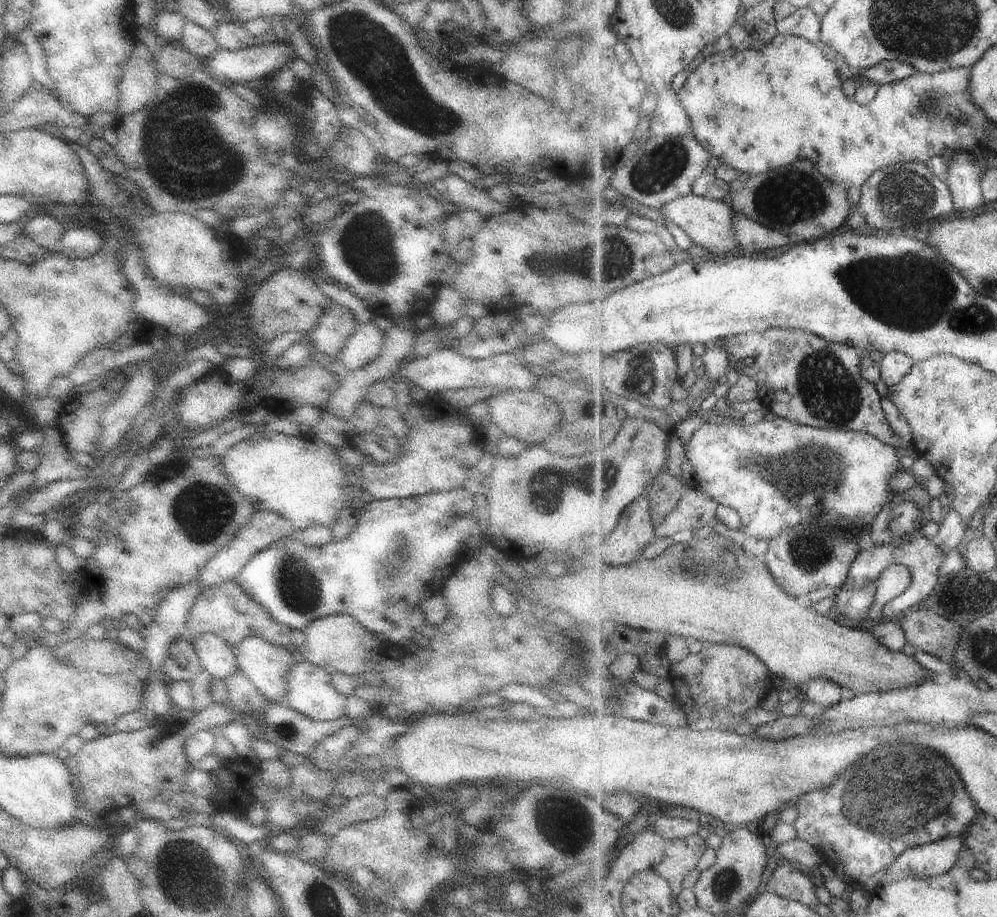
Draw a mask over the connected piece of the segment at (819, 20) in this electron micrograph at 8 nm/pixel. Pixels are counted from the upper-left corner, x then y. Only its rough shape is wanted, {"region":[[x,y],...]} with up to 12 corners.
{"region":[[802,7],[778,21],[779,34],[820,41],[823,18]]}

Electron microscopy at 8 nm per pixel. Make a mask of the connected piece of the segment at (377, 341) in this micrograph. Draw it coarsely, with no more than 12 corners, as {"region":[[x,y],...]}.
{"region":[[373,320],[346,340],[338,360],[362,370],[380,356],[386,332]]}

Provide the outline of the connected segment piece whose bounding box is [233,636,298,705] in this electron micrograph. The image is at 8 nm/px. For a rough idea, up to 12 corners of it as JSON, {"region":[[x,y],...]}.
{"region":[[248,636],[233,650],[270,702],[286,705],[286,674],[298,662],[281,646]]}

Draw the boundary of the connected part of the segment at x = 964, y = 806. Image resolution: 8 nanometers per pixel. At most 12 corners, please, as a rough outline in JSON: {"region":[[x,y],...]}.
{"region":[[888,746],[800,798],[856,884],[980,813],[932,748]]}

